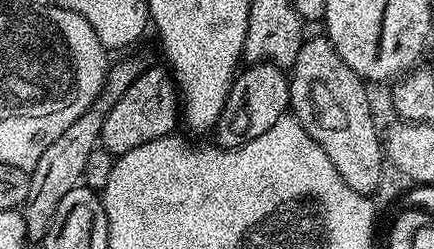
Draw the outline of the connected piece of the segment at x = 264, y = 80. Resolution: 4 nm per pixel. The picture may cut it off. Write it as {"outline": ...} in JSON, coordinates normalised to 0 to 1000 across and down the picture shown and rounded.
{"outline":[[[590,249],[565,273],[569,281],[560,277],[530,341],[521,426],[502,470],[498,570],[512,594],[560,586],[571,578],[571,562],[590,562],[590,546],[618,530],[618,514],[668,442],[668,317],[652,269],[629,265],[622,249]]]}

